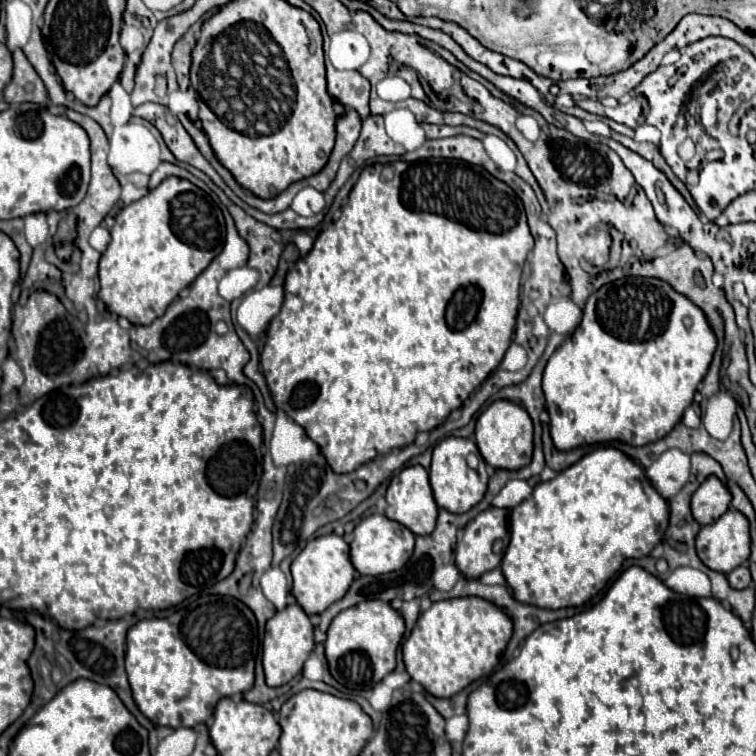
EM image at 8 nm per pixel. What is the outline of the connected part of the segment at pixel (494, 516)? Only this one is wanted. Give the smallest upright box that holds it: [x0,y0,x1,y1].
[454,508,508,580]

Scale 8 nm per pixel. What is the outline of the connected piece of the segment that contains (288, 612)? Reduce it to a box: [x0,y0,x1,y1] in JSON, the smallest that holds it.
[262,604,314,688]

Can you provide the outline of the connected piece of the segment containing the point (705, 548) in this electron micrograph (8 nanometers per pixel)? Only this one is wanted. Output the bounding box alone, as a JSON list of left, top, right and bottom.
[696,510,750,574]

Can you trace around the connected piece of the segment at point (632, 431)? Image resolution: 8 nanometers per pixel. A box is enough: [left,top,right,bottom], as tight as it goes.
[542,278,716,450]

